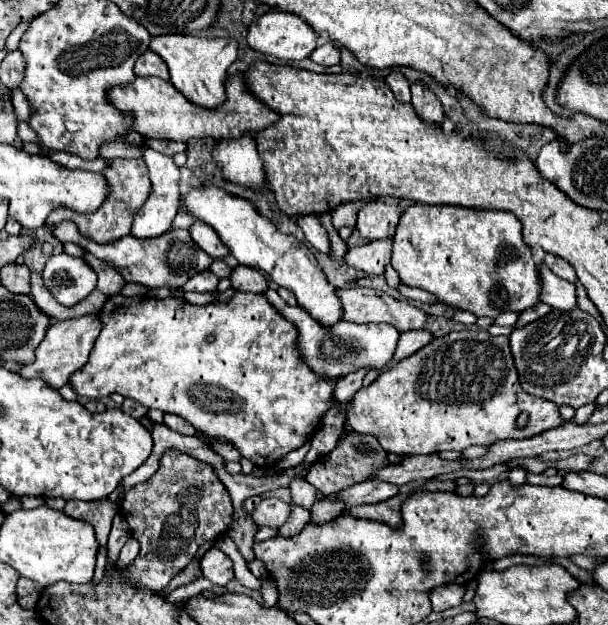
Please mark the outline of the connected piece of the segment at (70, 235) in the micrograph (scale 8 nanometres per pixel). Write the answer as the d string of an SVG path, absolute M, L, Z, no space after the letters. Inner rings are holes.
M63 221L56 225L52 229L52 234L62 243L72 242L84 247L86 251L96 255L100 261L114 267L126 283L140 283L148 289L156 289L156 287L164 287L164 285L180 289L190 277L206 271L214 261L210 255L206 255L192 241L192 237L186 229L172 229L160 237L152 237L146 241L140 241L140 239L128 235L128 237L122 237L122 241L116 241L116 245L102 245L94 241L84 241L76 224L72 221Z

